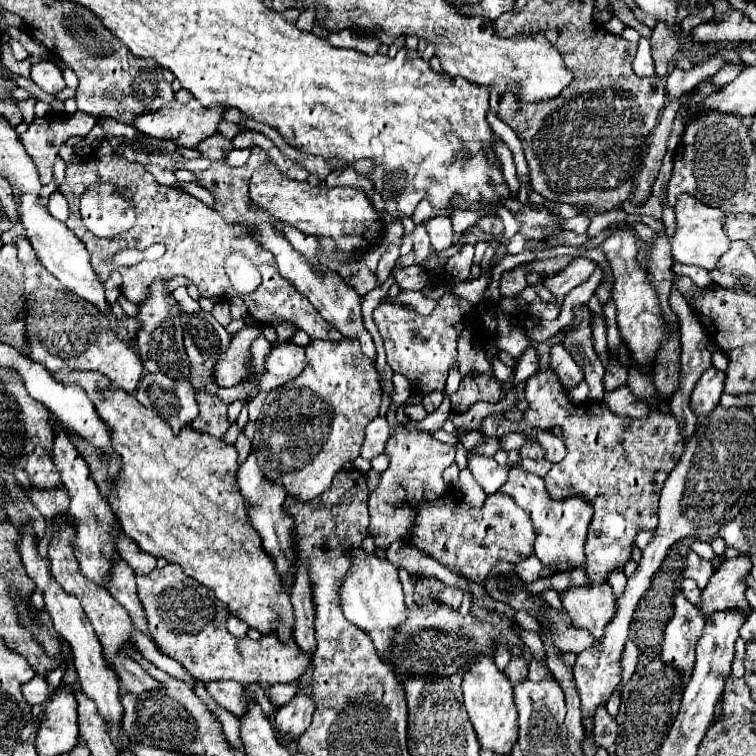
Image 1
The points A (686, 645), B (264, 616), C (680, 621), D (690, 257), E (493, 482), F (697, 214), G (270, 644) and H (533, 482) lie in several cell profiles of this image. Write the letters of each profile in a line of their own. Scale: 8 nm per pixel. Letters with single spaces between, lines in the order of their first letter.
A C
B
D F
E
G
H

